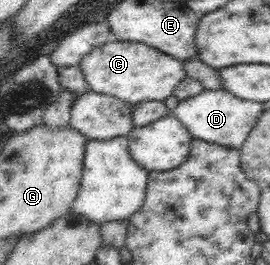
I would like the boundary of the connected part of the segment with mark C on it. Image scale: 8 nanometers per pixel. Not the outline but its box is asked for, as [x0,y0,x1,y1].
[79,41,186,104]

